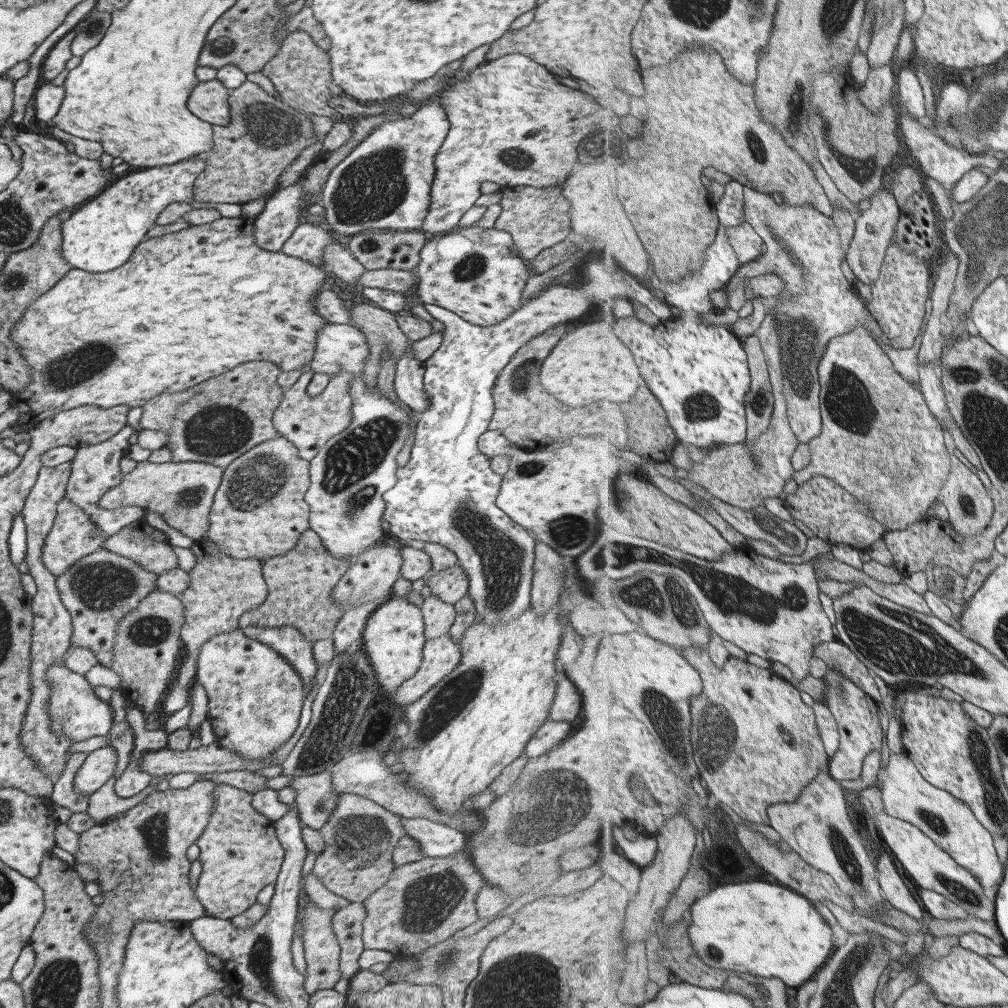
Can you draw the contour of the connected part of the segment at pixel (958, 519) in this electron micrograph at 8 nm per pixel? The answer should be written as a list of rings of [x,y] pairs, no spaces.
[[[953,455],[950,476],[946,485],[942,488],[942,494],[938,500],[944,504],[949,512],[949,522],[954,529],[963,536],[978,536],[991,524],[994,517],[995,505],[991,492],[983,486],[981,478],[975,473],[974,467],[968,467],[959,460],[959,456]]]

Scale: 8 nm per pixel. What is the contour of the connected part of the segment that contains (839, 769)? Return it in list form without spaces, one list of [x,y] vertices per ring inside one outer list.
[[[832,668],[823,679],[827,685],[824,699],[840,728],[840,747],[828,762],[828,771],[831,778],[849,784],[861,780],[866,758],[869,754],[881,750],[886,729],[881,728],[880,708],[877,708],[877,701],[860,686]]]

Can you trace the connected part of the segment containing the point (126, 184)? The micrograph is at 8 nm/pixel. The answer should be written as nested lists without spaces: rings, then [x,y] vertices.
[[[197,157],[179,161],[171,165],[163,165],[143,169],[130,173],[114,183],[109,184],[99,194],[85,201],[71,212],[71,215],[60,223],[60,255],[72,268],[81,269],[91,273],[106,273],[107,271],[121,266],[133,248],[144,240],[147,229],[154,224],[156,216],[170,203],[183,202],[191,208],[213,208],[219,212],[220,217],[225,219],[237,218],[240,214],[239,204],[227,204],[227,202],[197,202],[193,200],[192,184],[196,176],[203,172],[204,160]]]

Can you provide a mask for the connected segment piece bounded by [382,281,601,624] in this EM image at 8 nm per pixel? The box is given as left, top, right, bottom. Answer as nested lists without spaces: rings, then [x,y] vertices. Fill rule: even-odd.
[[[554,281],[539,291],[537,296],[524,301],[505,321],[489,327],[468,324],[434,304],[422,305],[433,319],[443,324],[443,340],[439,348],[423,363],[422,387],[428,396],[428,403],[415,416],[413,444],[407,462],[395,469],[395,484],[382,494],[382,519],[389,523],[387,535],[440,544],[456,556],[457,564],[469,581],[468,595],[473,602],[475,617],[485,624],[505,624],[530,608],[535,542],[528,531],[496,506],[502,475],[496,475],[490,469],[489,458],[481,454],[476,446],[477,438],[488,431],[494,411],[492,386],[518,348],[555,325],[569,323],[572,326],[585,320],[585,316],[593,312],[596,314],[596,304],[600,298],[599,285],[573,290]]]

